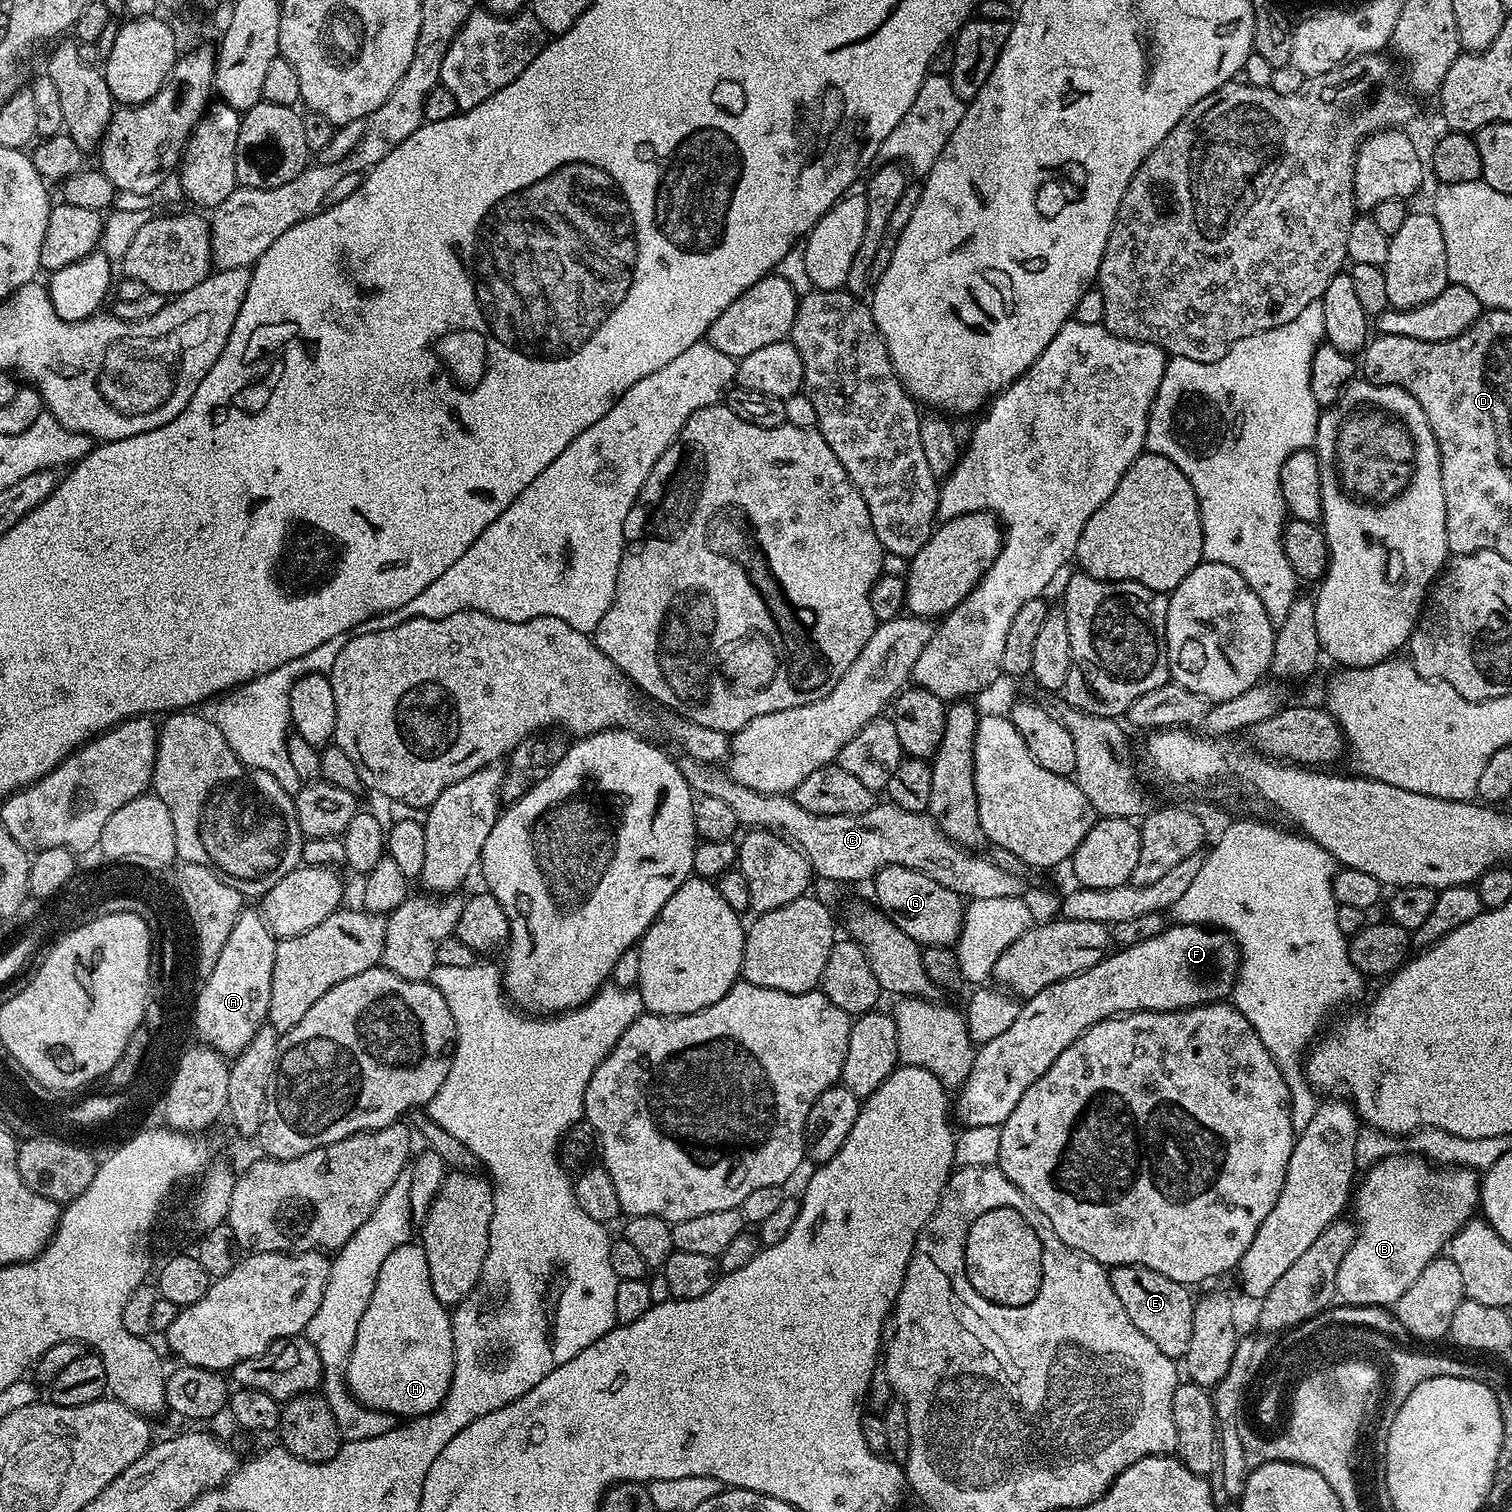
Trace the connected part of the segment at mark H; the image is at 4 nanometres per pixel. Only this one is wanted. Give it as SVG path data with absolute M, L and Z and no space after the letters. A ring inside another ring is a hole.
M412 1247L394 1250L394 1254L390 1254L386 1262L382 1262L370 1306L366 1314L362 1314L362 1322L358 1322L354 1350L346 1369L347 1388L359 1404L374 1411L389 1412L397 1418L425 1416L433 1412L450 1390L456 1365L456 1347L449 1309L438 1302L438 1298L434 1298L434 1286L430 1286L430 1262L426 1262L423 1247Z

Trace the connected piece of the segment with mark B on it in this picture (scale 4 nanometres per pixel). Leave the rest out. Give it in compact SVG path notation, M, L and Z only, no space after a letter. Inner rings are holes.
M1393 1154L1373 1164L1363 1173L1364 1181L1362 1176L1355 1185L1350 1208L1356 1211L1356 1241L1346 1250L1336 1279L1336 1296L1345 1305L1395 1305L1426 1265L1447 1249L1456 1231L1473 1219L1480 1203L1480 1180L1472 1169L1437 1166L1415 1154L1400 1155Z

